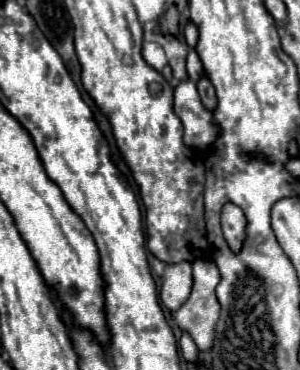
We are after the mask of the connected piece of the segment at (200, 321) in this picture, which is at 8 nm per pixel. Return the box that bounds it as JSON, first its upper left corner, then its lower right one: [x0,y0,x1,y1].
[175,258,221,350]

